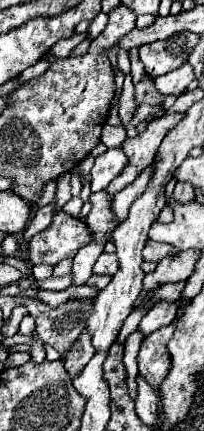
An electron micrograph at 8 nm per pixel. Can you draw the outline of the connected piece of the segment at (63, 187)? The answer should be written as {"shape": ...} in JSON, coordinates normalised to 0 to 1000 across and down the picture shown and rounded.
{"shape":[[[319,399],[289,408],[289,427],[279,427],[279,459],[270,459],[270,473],[289,483],[309,483],[358,455],[348,455],[348,432],[338,432],[338,413],[348,413],[348,399]]]}

